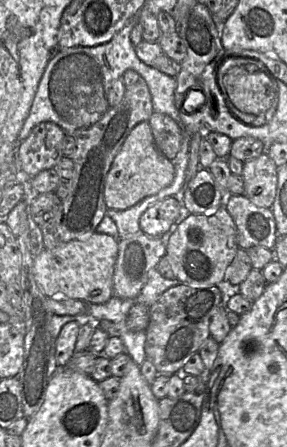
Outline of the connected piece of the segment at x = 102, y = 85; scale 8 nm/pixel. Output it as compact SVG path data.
M136 19L129 21L105 44L76 46L55 51L45 68L29 115L19 132L19 144L29 136L35 126L42 122L55 123L68 135L95 124L109 108L107 93L113 81L121 78L130 69L136 71L146 81L152 97L153 111L170 116L183 129L175 106L176 80L154 66L146 65L137 57L130 39L136 22Z

